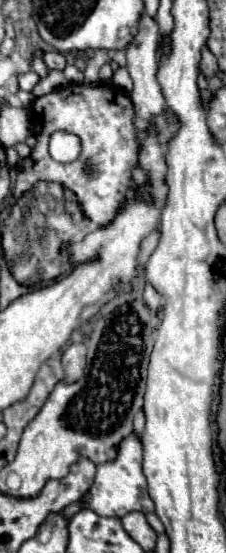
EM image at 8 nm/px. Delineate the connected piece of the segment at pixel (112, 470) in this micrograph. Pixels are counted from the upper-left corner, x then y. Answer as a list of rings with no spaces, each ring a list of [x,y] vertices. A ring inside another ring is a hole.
[[[130,434],[128,438],[122,440],[116,460],[98,466],[94,484],[82,496],[80,506],[94,510],[100,516],[116,516],[116,518],[122,518],[124,514],[134,512],[134,510],[144,512],[144,514],[154,512],[154,504],[146,490],[146,478],[142,474],[142,444],[136,434]]]

